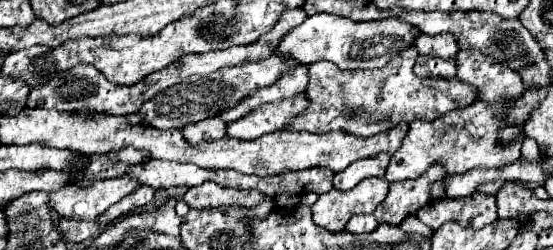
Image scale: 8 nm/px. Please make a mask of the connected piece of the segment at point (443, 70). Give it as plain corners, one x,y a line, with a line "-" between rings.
418,56
414,64
414,72
422,78
454,78
456,62
454,58
434,58
434,56

